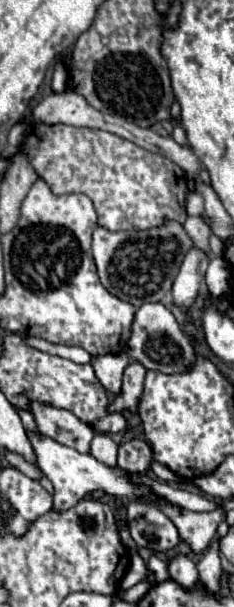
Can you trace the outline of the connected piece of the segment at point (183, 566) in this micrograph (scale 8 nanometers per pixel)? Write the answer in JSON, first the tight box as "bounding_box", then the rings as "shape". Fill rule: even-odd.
{"bounding_box":[168,555,198,589],"shape":[[[176,555],[174,559],[168,561],[168,573],[174,581],[178,581],[182,587],[190,589],[198,583],[198,569],[196,565],[184,557],[184,555]]]}

